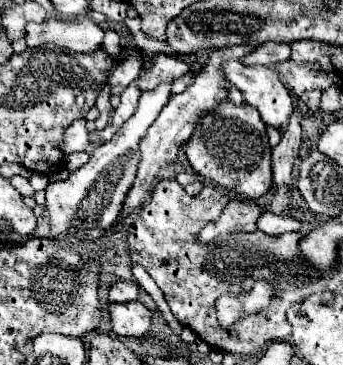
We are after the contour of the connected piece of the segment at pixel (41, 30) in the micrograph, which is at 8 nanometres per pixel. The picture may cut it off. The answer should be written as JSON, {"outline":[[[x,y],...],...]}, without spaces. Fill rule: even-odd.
{"outline":[[[49,18],[43,24],[27,24],[25,42],[29,48],[55,44],[73,52],[95,52],[103,44],[103,28],[91,18]]]}

